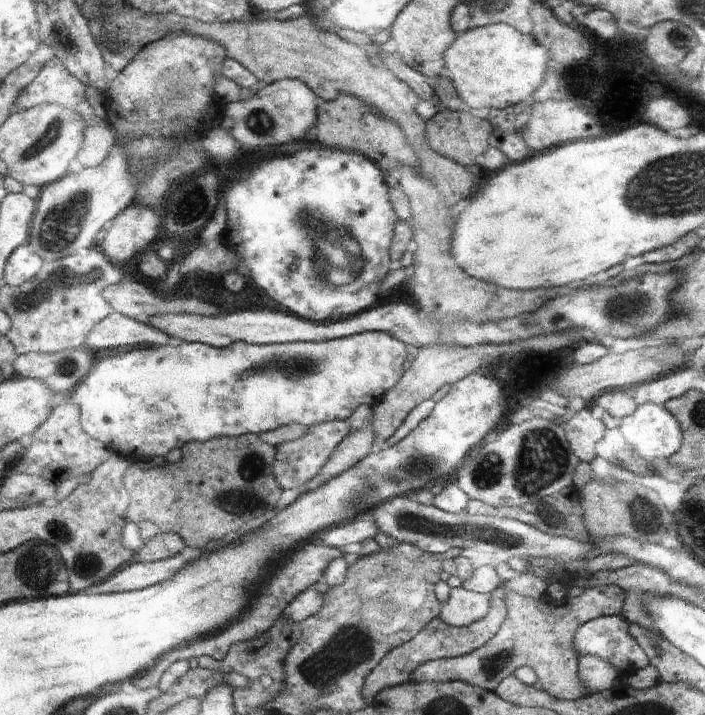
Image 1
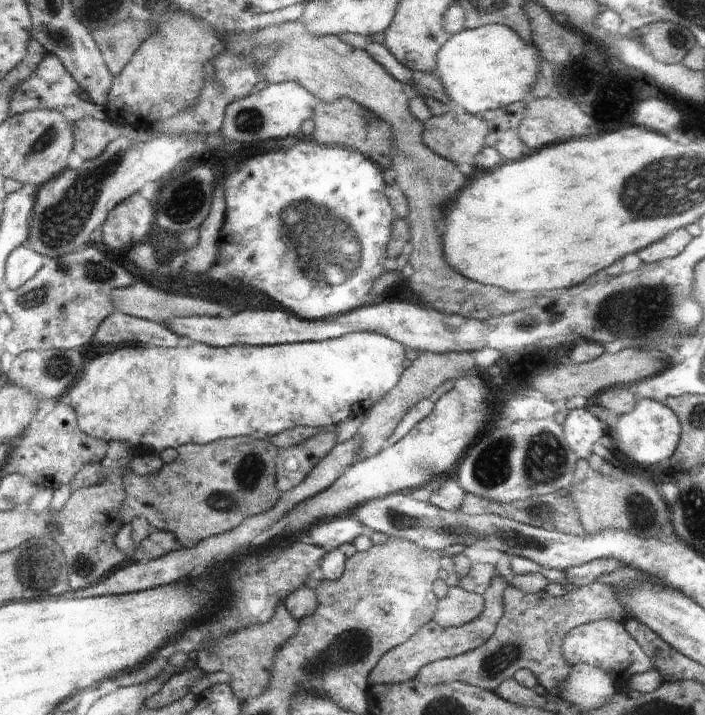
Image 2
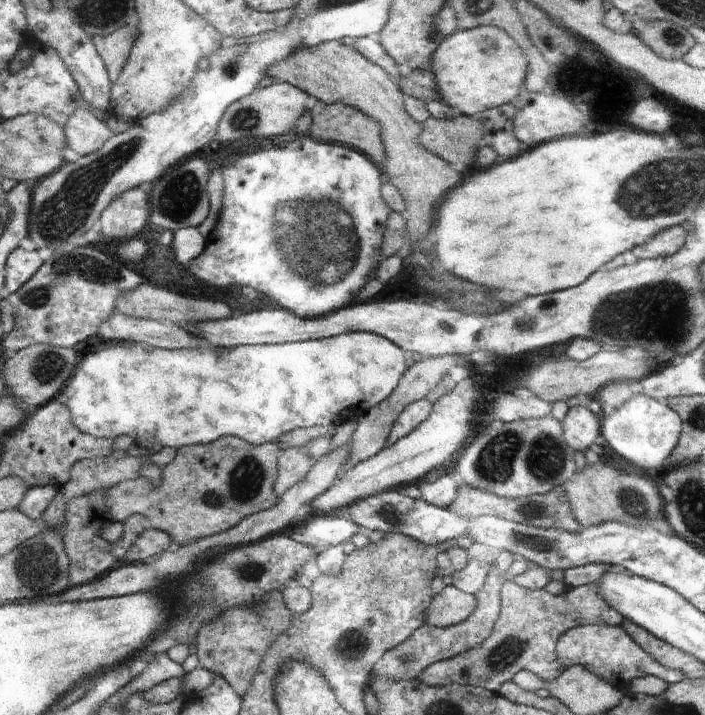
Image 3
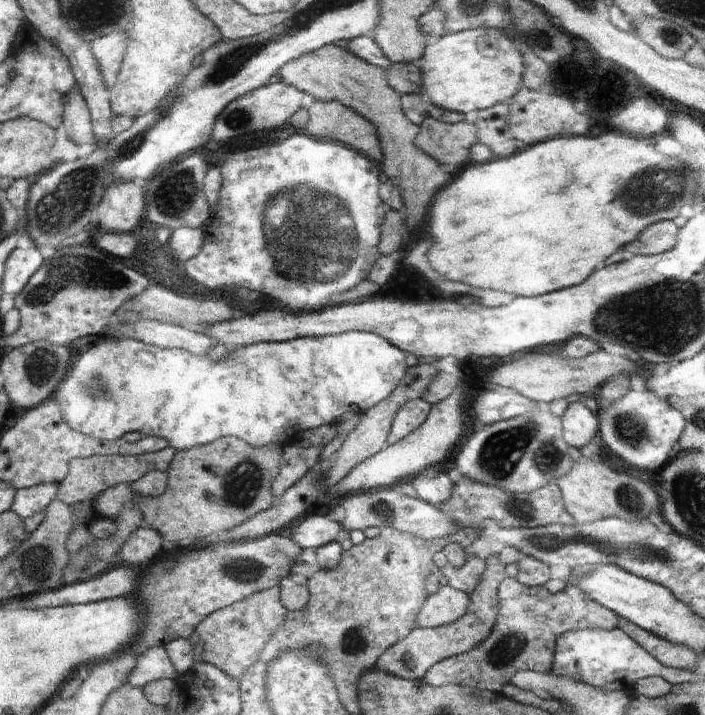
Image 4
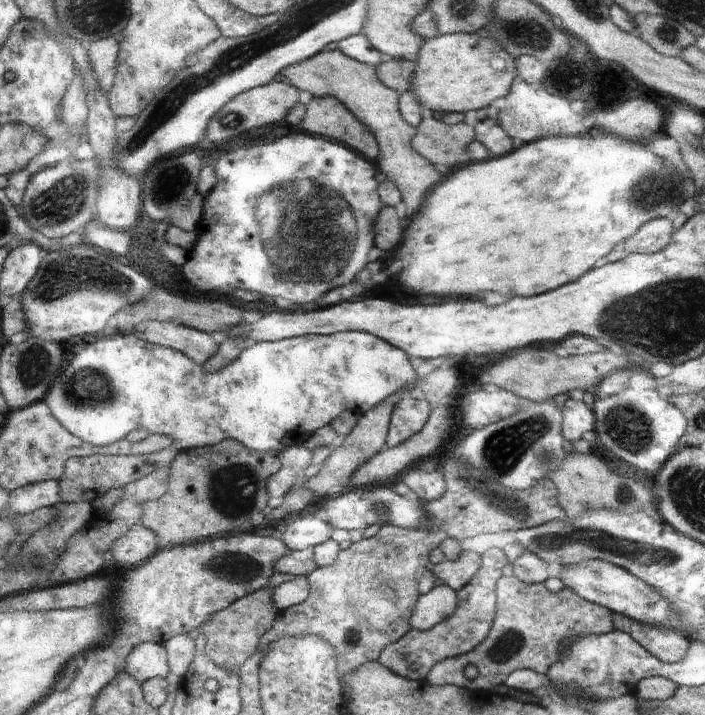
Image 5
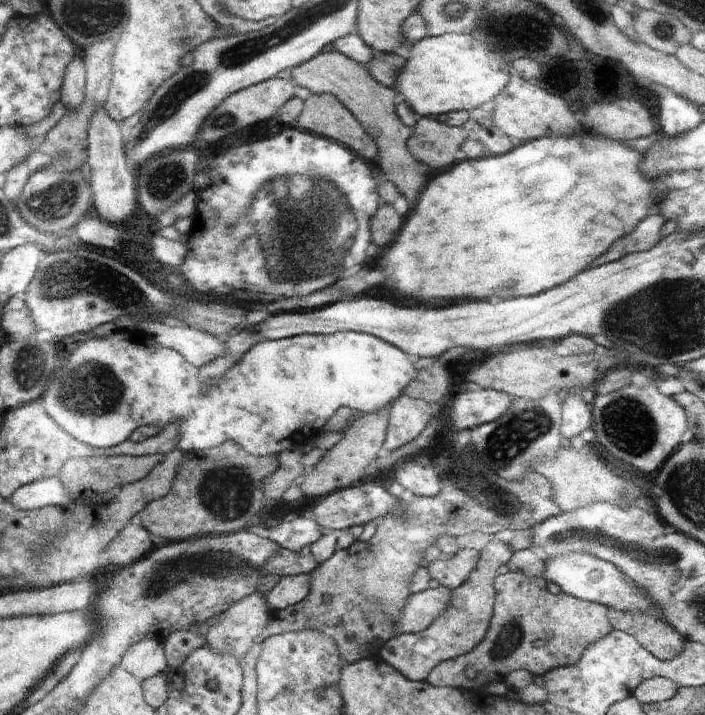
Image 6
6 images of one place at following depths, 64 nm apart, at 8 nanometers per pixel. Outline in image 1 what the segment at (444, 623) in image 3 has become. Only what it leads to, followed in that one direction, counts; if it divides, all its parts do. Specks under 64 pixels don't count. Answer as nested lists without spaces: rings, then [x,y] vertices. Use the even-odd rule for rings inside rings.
[[[455,587],[450,590],[450,598],[442,604],[439,618],[442,622],[448,622],[450,626],[464,627],[482,620],[490,608],[490,593],[478,593]]]

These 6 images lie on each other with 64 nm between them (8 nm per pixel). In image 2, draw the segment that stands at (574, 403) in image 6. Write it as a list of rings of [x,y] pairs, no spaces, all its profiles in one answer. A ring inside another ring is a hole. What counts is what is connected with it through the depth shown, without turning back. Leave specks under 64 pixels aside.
[[[587,408],[568,411],[563,423],[564,438],[578,459],[588,460],[592,456],[594,442],[605,433],[606,426]]]

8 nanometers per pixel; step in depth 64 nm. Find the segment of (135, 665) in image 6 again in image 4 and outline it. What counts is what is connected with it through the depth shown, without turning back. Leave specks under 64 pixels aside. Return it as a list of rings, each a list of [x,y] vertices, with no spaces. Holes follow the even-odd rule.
[[[152,646],[136,658],[135,672],[130,676],[130,684],[141,689],[152,680],[177,679],[180,676],[178,667],[172,664],[165,648]]]

